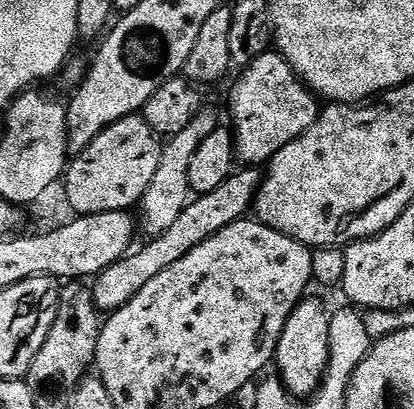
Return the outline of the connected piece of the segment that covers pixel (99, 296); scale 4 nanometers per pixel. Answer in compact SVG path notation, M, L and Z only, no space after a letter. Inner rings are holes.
M247 165L236 170L224 183L217 185L213 193L192 198L187 208L181 213L181 217L173 221L173 229L154 236L140 251L132 250L113 265L109 265L109 269L94 276L91 292L100 312L110 313L121 310L134 295L141 293L141 289L145 289L145 285L149 285L149 281L153 281L153 277L169 269L169 265L181 261L181 257L185 257L189 249L197 249L201 241L209 241L209 237L221 233L221 229L244 218L252 210L255 195L263 183L263 176L264 172L255 165Z

